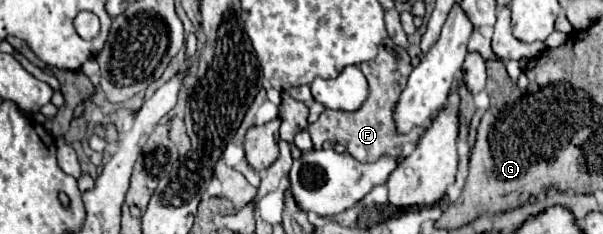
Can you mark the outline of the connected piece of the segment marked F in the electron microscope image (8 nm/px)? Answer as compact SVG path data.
M386 37L386 39L380 43L380 47L378 47L378 55L376 55L374 59L370 59L370 61L360 63L358 67L360 67L360 71L364 73L364 77L368 79L368 85L370 85L368 99L362 103L362 107L360 107L358 111L334 111L334 109L324 109L324 113L320 115L320 119L318 119L316 123L308 125L308 131L310 131L312 141L314 141L314 147L320 149L324 141L340 143L340 145L344 145L344 147L348 149L348 153L350 153L354 159L358 159L358 161L362 161L362 163L374 163L374 161L378 161L380 157L386 157L386 155L390 155L390 157L406 157L410 155L410 153L416 149L422 131L425 131L425 129L431 125L432 119L435 117L435 115L433 115L429 119L429 125L416 127L416 129L412 129L408 135L392 135L392 103L396 103L396 99L400 97L400 91L404 89L404 83L406 83L406 79L408 79L408 73L412 72L410 55L406 53L406 49L398 47L390 37Z

